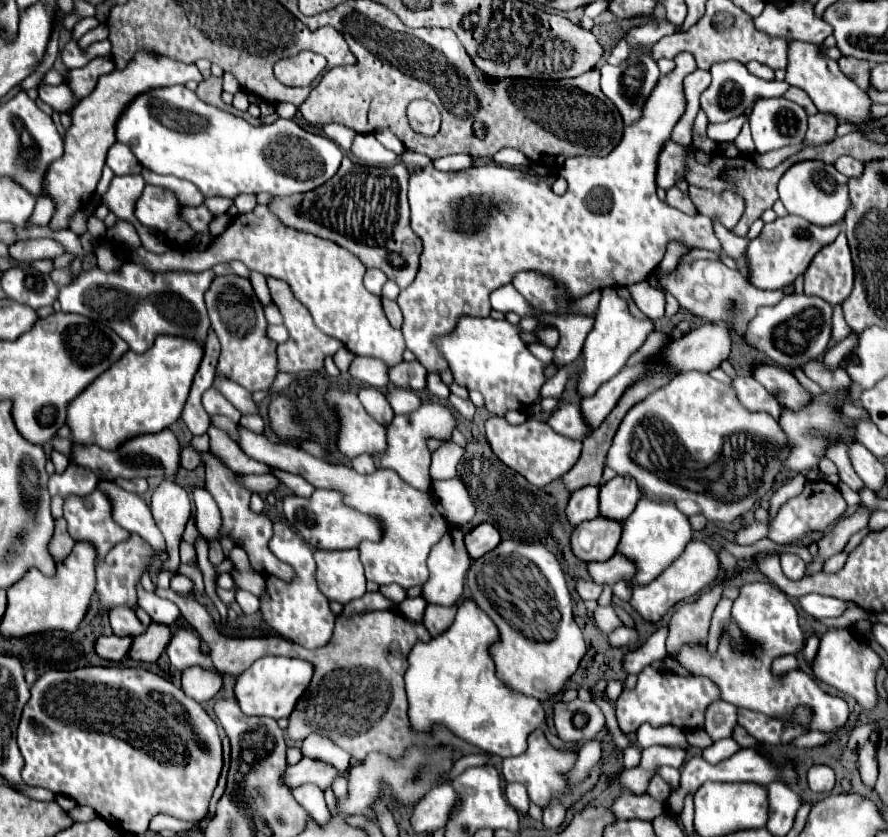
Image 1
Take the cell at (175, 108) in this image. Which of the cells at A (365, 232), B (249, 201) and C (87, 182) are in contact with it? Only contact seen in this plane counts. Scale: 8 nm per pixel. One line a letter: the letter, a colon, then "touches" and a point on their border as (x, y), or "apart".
A: touches (317, 186)
B: touches (245, 193)
C: touches (135, 98)

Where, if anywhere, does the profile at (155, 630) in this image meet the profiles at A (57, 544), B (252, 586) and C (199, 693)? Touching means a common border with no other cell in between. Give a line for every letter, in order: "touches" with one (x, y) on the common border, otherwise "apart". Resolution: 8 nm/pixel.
A: apart
B: apart
C: apart

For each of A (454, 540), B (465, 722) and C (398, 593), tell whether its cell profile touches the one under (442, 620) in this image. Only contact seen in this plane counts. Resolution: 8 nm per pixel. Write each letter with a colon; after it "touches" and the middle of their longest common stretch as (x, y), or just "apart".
A: touches (442, 605)
B: touches (450, 623)
C: apart

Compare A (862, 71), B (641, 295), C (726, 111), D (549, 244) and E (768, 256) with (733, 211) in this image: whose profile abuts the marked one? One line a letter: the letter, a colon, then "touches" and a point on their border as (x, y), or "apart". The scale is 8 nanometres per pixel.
A: apart
B: apart
C: apart
D: touches (705, 215)
E: apart

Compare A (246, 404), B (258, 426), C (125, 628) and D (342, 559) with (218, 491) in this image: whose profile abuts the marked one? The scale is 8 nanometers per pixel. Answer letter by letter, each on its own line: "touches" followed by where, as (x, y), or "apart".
A: apart
B: apart
C: apart
D: apart

